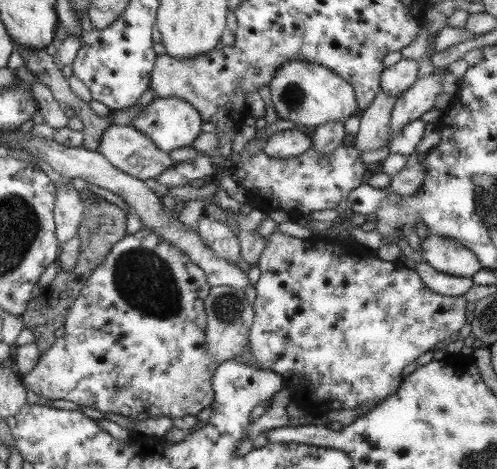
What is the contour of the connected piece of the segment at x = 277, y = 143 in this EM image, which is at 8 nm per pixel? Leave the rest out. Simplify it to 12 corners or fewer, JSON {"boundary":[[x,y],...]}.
{"boundary":[[304,129],[282,130],[262,152],[289,159],[304,154],[312,139]]}

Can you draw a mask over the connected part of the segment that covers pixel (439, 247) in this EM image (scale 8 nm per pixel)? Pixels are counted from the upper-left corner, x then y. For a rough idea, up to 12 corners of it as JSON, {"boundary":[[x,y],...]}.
{"boundary":[[450,238],[420,240],[421,258],[436,271],[470,278],[477,257]]}

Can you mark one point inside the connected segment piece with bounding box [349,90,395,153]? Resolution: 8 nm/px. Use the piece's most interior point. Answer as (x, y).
(374, 124)

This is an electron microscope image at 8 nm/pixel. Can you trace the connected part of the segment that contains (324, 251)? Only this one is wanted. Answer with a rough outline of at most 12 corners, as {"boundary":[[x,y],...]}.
{"boundary":[[272,229],[248,350],[311,412],[379,404],[466,323],[374,251]]}

